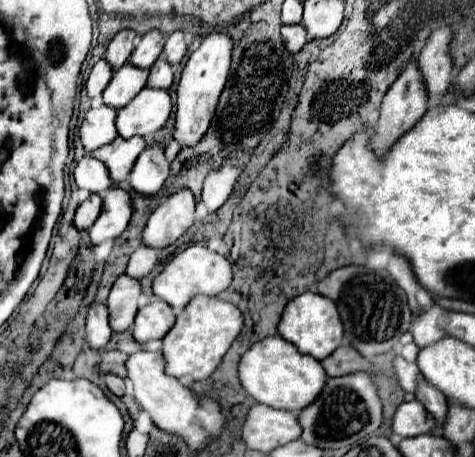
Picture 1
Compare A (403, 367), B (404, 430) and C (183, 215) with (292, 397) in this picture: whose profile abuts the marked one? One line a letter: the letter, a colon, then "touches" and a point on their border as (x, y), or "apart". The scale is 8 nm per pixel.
A: apart
B: apart
C: apart

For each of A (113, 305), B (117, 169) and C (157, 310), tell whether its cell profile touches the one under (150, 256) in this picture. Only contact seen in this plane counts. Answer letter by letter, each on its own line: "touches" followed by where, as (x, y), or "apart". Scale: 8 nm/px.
A: touches (132, 277)
B: apart
C: apart

